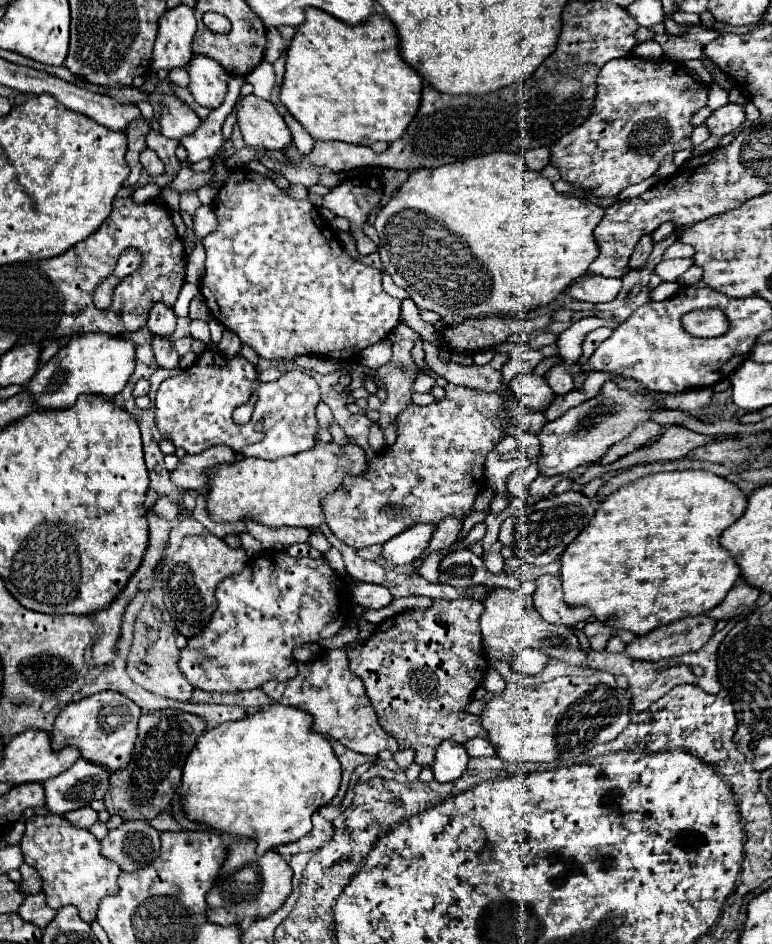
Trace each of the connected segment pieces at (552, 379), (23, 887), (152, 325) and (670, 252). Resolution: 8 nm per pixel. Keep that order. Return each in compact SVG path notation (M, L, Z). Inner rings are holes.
M565 362L559 366L553 366L547 374L545 380L551 386L551 390L555 394L567 394L573 390L573 376L571 376L571 364L573 362Z
M21 864L19 872L21 872L19 890L23 894L37 894L37 892L41 892L41 876L39 876L39 872L35 868L31 868L27 864Z
M157 304L151 308L149 312L149 320L147 320L147 328L153 336L171 336L175 332L175 316L173 316L173 308L165 306L165 304Z
M675 242L673 246L669 246L665 250L665 258L691 258L695 254L691 244L683 244L683 242Z

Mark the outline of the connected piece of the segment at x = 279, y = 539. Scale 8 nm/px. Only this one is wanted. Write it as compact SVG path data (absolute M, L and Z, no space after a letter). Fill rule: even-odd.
M245 520L247 530L255 536L267 550L287 550L291 544L307 542L309 534L305 528L265 528L263 524L253 524L253 520Z

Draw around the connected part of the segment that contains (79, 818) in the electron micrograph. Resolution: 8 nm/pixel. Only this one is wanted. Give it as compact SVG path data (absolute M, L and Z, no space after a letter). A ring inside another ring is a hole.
M85 806L85 808L79 808L79 810L73 810L73 812L65 814L65 818L71 824L75 824L77 828L89 828L89 826L93 826L97 822L97 812L93 808Z

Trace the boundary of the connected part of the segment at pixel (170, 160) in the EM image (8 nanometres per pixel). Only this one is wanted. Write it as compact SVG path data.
M149 130L147 146L149 146L151 150L159 152L159 156L161 156L161 160L163 160L163 164L165 164L165 172L167 172L167 174L179 172L181 164L179 164L177 156L175 156L175 150L177 150L177 146L179 146L177 140L165 138L165 136L161 136L157 130Z

